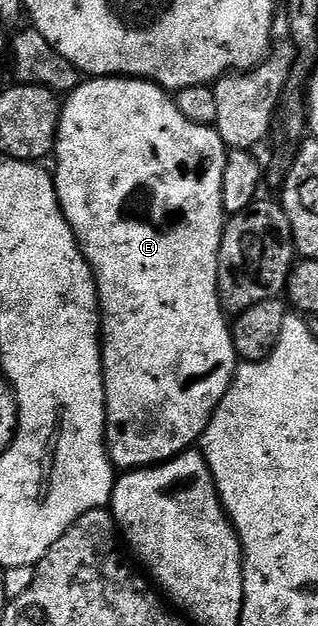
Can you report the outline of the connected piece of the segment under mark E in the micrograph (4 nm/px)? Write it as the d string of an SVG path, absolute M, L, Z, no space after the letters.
M113 76L110 78L89 77L63 103L60 112L60 127L56 133L56 170L54 181L58 200L70 228L76 233L80 251L90 264L96 278L96 290L100 293L102 315L102 353L104 356L104 391L108 405L107 443L113 466L117 471L144 470L147 466L159 466L176 455L191 450L204 437L212 414L220 407L221 400L232 387L238 369L238 357L229 315L220 303L219 248L226 223L222 204L222 184L226 176L226 160L229 147L212 126L192 122L184 115L175 97L162 86L142 78Z

